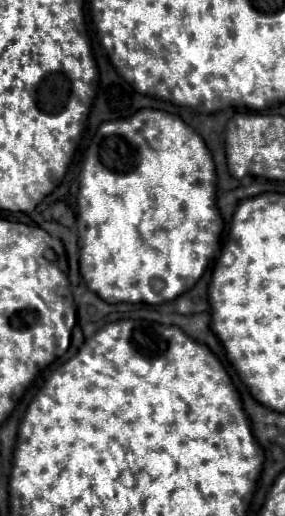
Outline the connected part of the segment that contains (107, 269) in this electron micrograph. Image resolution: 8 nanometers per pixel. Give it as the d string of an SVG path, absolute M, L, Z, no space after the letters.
M141 109L129 119L101 123L87 149L76 196L79 269L87 287L107 303L159 305L187 293L219 251L223 219L215 205L215 179L211 151L179 115Z

